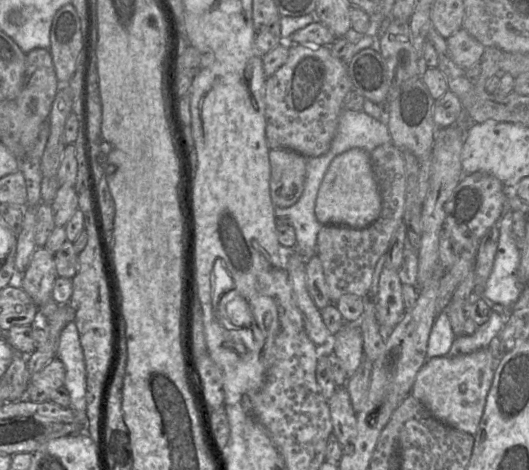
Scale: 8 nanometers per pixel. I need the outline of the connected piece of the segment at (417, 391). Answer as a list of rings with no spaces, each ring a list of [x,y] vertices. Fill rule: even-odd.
[[[487,348],[467,355],[428,359],[417,373],[411,395],[441,423],[474,436],[497,366],[498,362]]]

